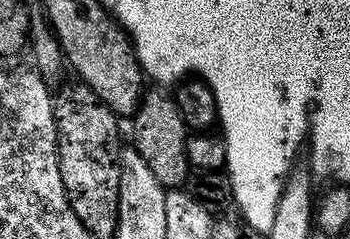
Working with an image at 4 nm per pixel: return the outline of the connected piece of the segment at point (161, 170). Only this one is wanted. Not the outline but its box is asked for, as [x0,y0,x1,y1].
[131,88,191,190]

